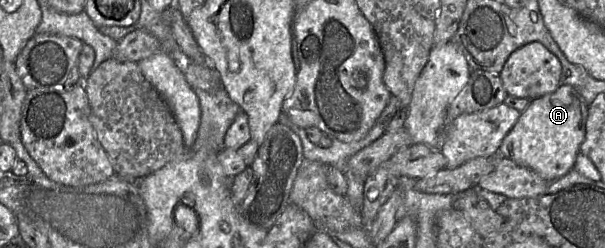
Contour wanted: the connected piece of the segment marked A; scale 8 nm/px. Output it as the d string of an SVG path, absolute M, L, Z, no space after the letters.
M560 84L554 92L531 100L504 137L498 154L534 170L546 181L559 179L574 167L585 139L587 115L588 106L575 88Z

